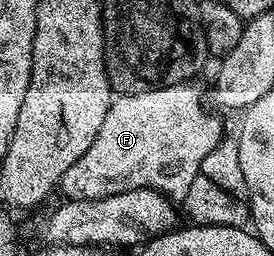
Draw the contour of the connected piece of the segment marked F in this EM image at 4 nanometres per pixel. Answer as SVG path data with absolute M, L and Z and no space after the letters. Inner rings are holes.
M190 82L156 88L152 92L117 95L111 101L108 116L104 116L104 125L100 127L100 132L96 132L96 140L92 140L88 152L84 152L84 156L80 156L80 160L76 160L76 164L64 172L61 193L66 193L65 197L70 200L96 200L148 188L171 200L185 199L188 188L192 188L192 180L200 176L204 156L208 156L208 152L212 152L212 148L224 140L222 122L217 118L219 115L214 114L206 114L202 107L202 94Z

